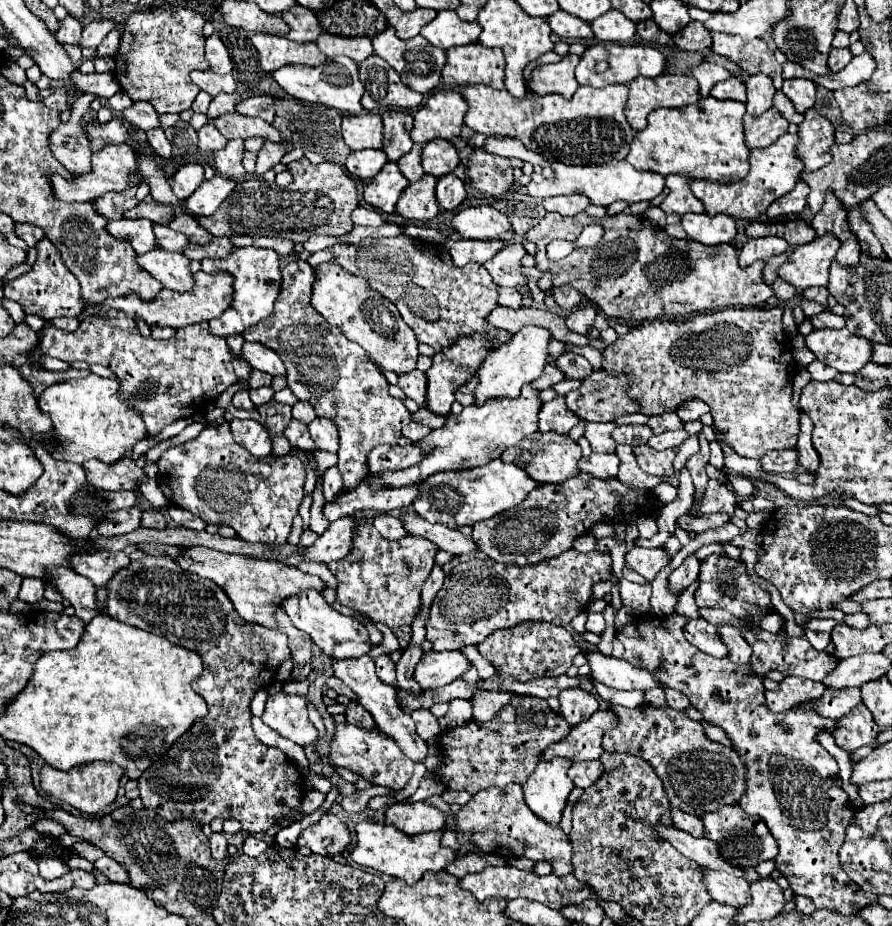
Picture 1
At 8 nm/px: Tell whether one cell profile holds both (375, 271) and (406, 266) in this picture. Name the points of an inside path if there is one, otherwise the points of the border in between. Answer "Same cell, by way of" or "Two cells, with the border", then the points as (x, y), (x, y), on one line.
Same cell, by way of (390, 265)

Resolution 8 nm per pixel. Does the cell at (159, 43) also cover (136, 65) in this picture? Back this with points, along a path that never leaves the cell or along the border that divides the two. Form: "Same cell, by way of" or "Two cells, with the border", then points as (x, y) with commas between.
Same cell, by way of (145, 54)

